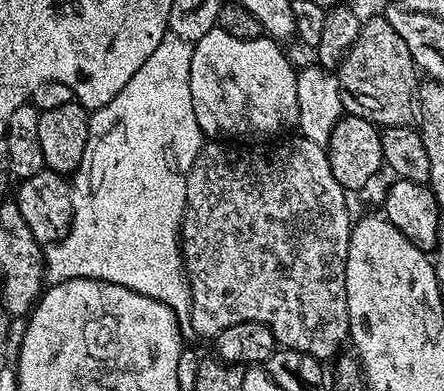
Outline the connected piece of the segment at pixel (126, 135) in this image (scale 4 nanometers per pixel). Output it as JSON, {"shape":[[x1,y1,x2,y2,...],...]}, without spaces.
{"shape":[[171,32,165,34,163,40,154,48,154,53,146,59,146,64,130,76,130,81,110,104,101,106,91,111,88,120,88,139,86,140,86,152,82,152,82,164,71,175,72,187,72,223,68,229,68,235,59,242,49,245,44,250,44,276,49,283,65,282,75,278,93,278,99,282,120,284,122,288,130,288,134,292,142,292,142,296,150,296,162,304,166,304,176,313,180,320,181,334,192,334,192,321,188,313,192,307,192,297,188,287,188,275,184,273,184,258,180,255,180,224,184,221,184,209,186,208,186,180,198,152,206,144,204,133,198,128,198,116,194,116,194,100,190,100,190,60,192,59,193,43,174,36]]}

